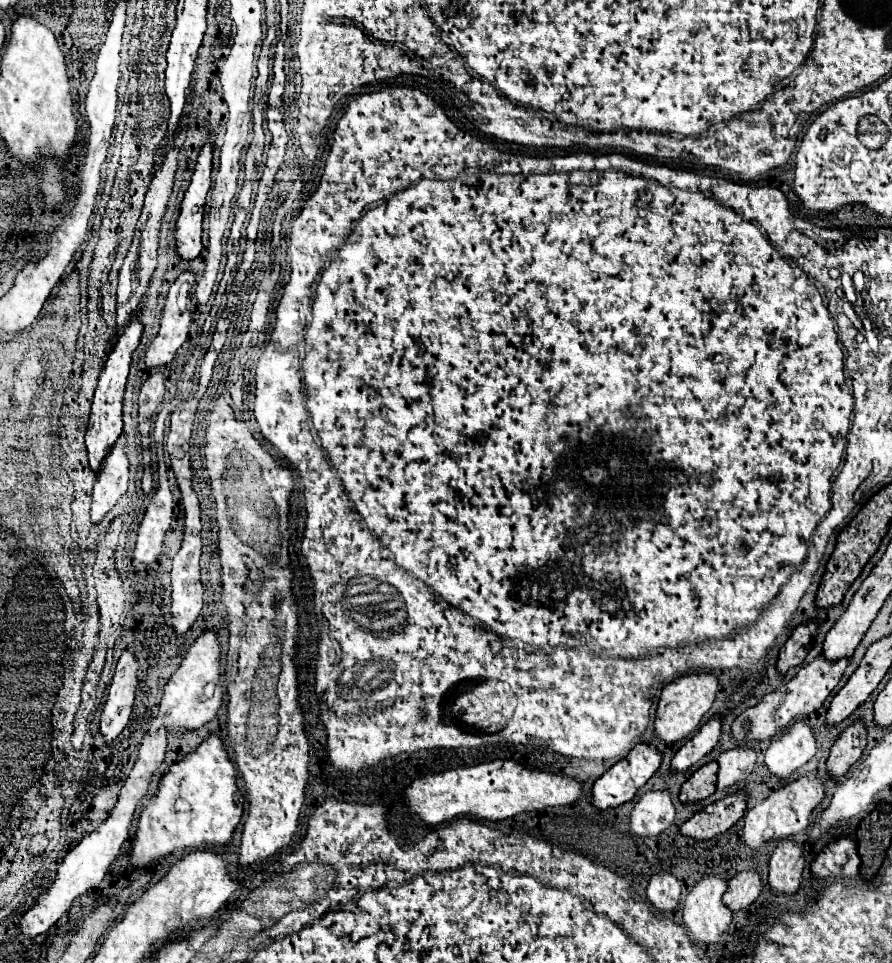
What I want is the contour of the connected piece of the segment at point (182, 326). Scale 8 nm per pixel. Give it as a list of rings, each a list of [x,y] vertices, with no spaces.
[[[184,270],[170,286],[162,320],[160,320],[160,332],[152,340],[150,348],[146,350],[144,360],[148,368],[156,368],[170,362],[176,350],[186,342],[188,328],[190,328],[190,312],[188,312],[188,304],[180,304],[180,294],[186,288],[192,288],[194,282],[196,282],[196,274],[192,270]]]

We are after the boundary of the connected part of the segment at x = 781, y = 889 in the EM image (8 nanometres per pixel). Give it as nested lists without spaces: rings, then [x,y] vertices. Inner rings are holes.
[[[780,842],[770,858],[768,866],[768,886],[772,892],[778,894],[796,894],[800,886],[804,870],[804,856],[802,848],[796,842]]]

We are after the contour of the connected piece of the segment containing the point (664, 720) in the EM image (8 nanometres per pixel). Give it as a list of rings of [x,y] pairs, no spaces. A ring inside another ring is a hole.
[[[690,674],[670,682],[670,686],[662,690],[660,704],[656,710],[656,720],[654,720],[656,738],[660,738],[666,744],[674,744],[678,740],[688,738],[700,726],[702,716],[710,710],[716,690],[718,690],[718,680],[712,674]]]

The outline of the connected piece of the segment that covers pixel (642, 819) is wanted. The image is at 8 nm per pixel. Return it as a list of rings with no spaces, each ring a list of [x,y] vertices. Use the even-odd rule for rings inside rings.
[[[646,792],[630,814],[630,828],[636,836],[654,838],[674,822],[674,804],[668,792]]]

